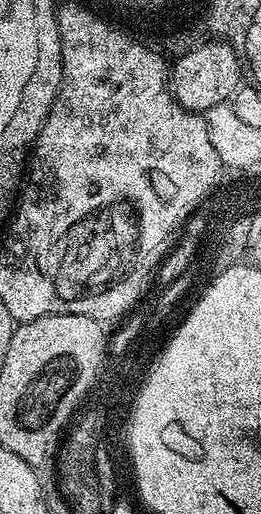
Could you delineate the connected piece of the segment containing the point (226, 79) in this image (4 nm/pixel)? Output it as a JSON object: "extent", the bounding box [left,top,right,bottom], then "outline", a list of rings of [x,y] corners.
{"extent":[169,41,245,112],"outline":[[[206,41],[200,46],[195,44],[185,49],[174,59],[169,70],[171,95],[175,97],[177,104],[181,104],[181,108],[186,110],[206,112],[217,104],[234,99],[236,90],[245,78],[245,66],[241,61],[240,51],[235,51],[235,46],[230,41]]]}

